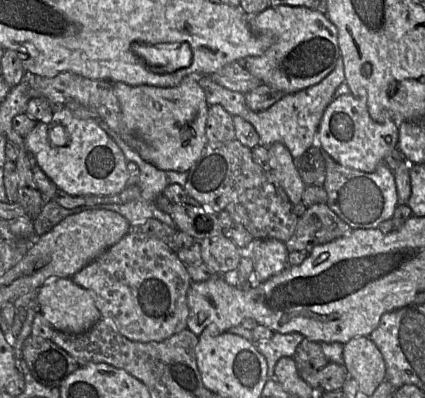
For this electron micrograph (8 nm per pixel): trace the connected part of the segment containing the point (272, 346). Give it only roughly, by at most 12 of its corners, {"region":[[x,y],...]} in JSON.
{"region":[[274,332],[268,340],[253,343],[266,358],[268,379],[282,357],[292,357],[305,337]]}

